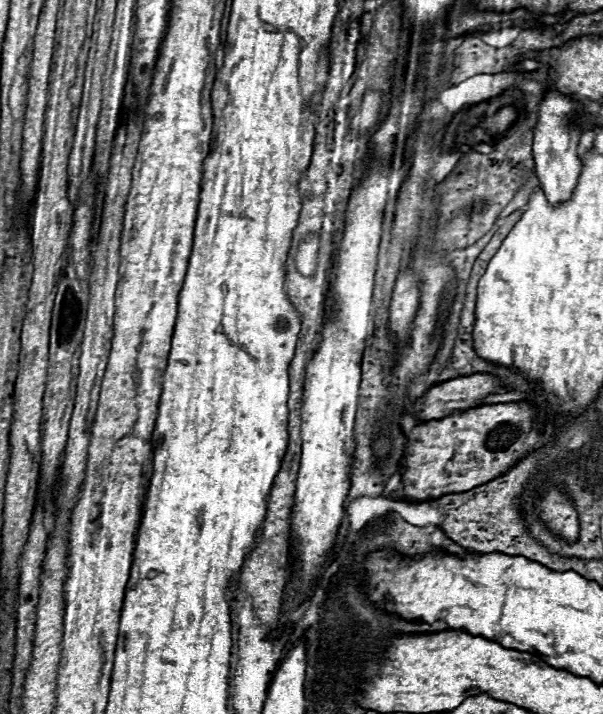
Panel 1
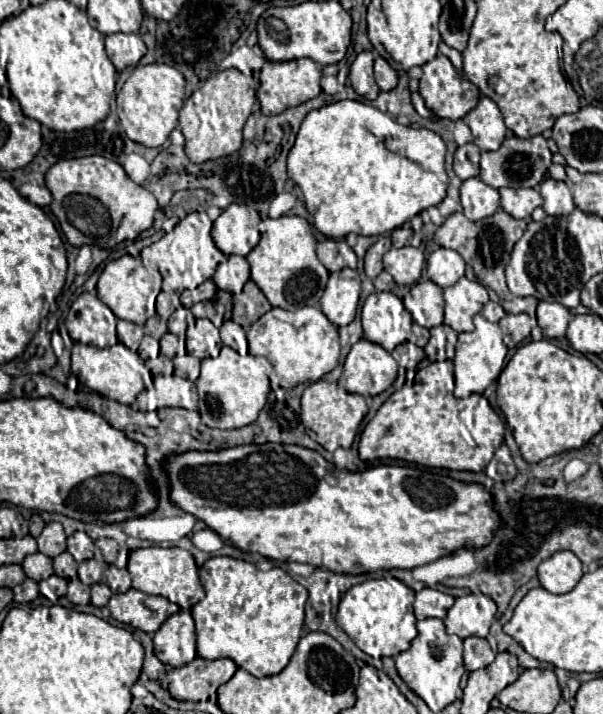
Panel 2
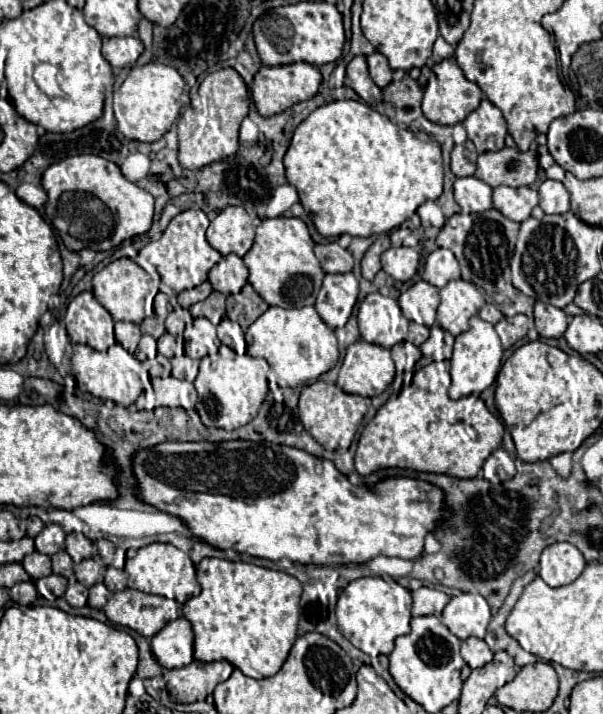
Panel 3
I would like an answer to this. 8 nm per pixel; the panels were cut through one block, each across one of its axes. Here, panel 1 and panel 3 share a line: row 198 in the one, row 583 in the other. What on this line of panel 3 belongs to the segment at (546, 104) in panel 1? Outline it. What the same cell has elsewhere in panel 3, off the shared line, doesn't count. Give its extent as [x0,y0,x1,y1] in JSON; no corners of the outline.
[540,542,586,586]

